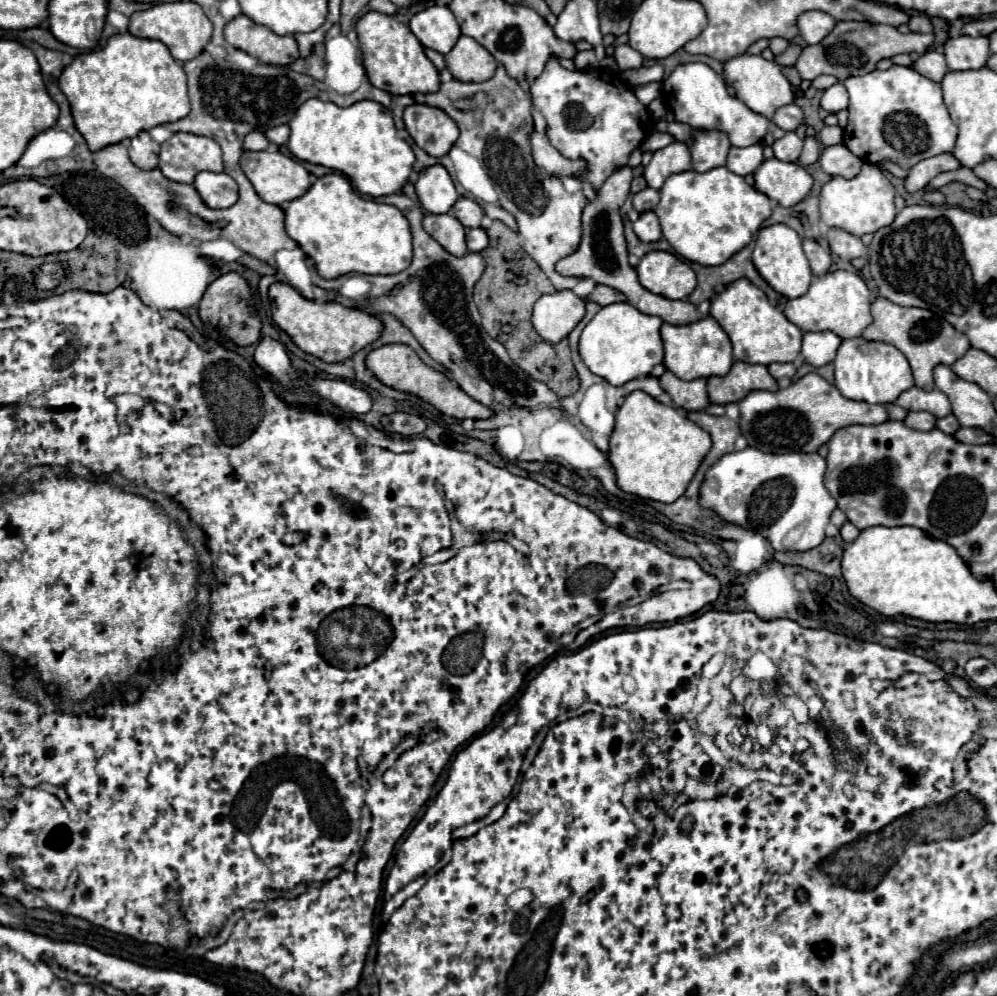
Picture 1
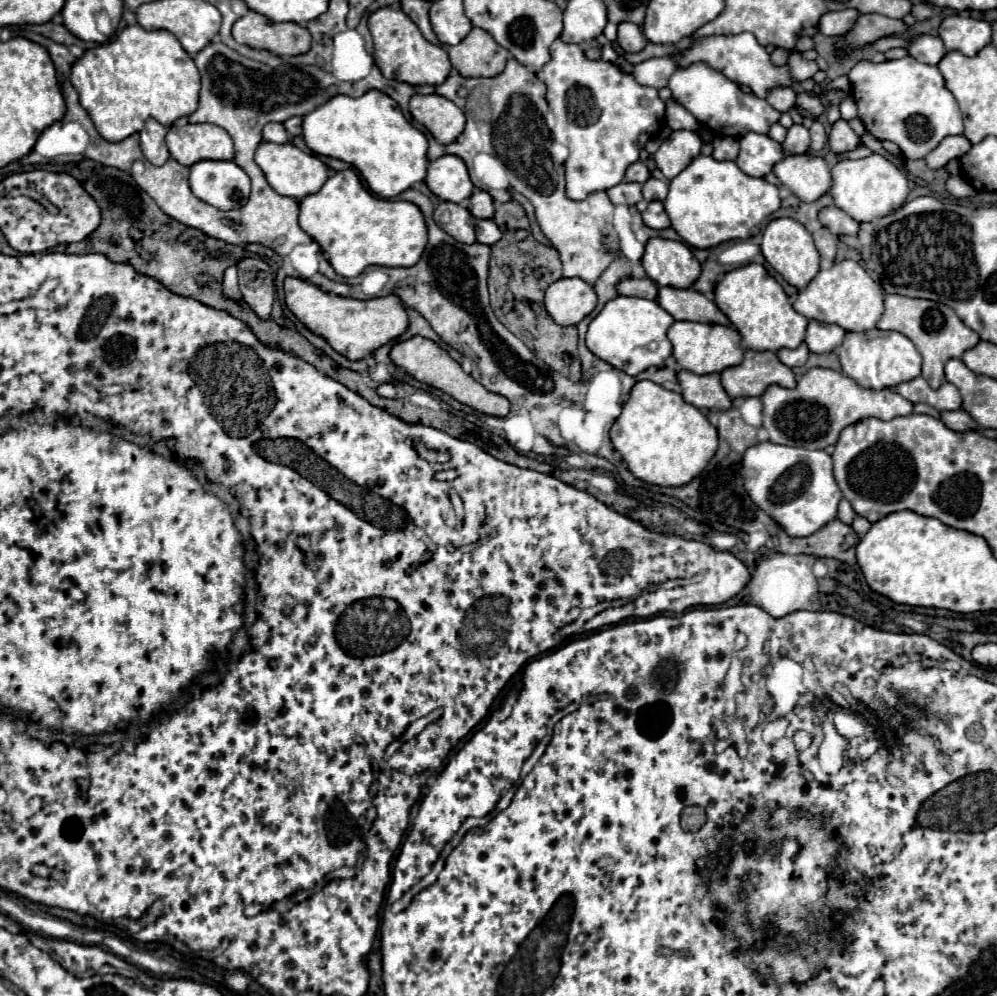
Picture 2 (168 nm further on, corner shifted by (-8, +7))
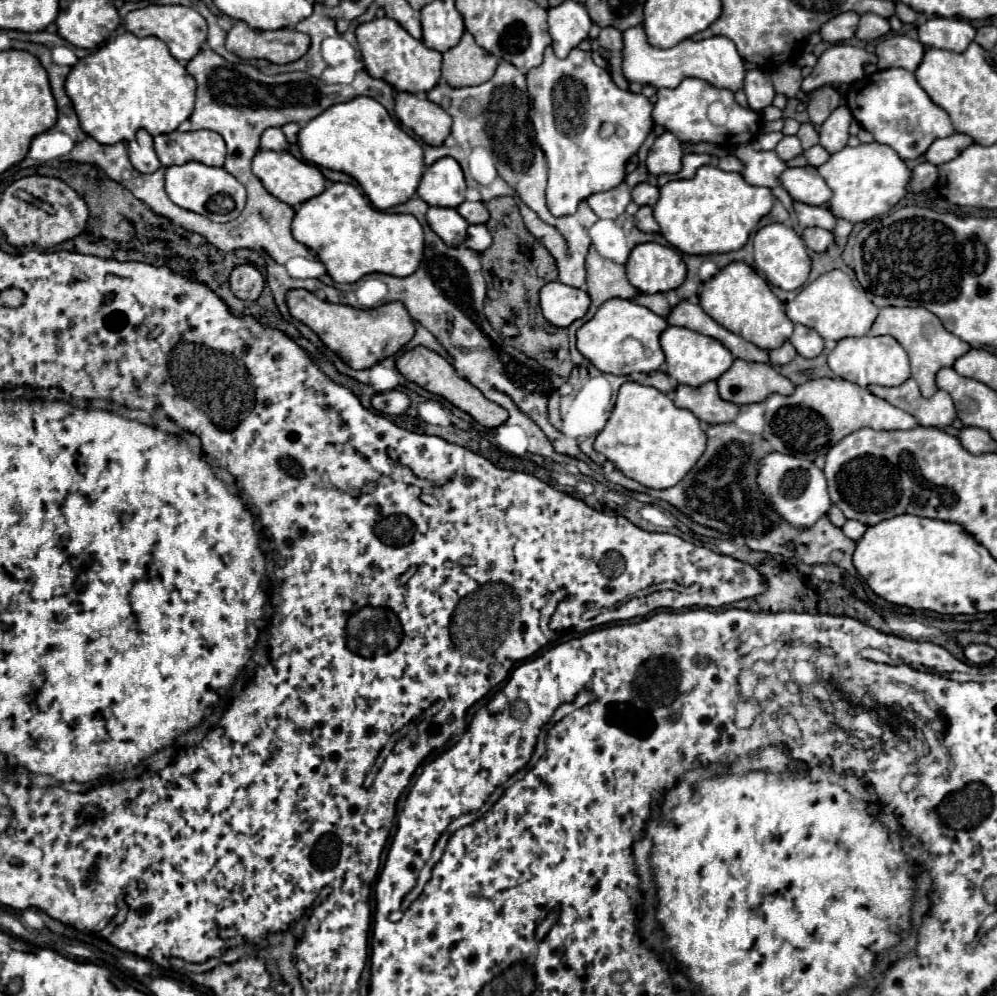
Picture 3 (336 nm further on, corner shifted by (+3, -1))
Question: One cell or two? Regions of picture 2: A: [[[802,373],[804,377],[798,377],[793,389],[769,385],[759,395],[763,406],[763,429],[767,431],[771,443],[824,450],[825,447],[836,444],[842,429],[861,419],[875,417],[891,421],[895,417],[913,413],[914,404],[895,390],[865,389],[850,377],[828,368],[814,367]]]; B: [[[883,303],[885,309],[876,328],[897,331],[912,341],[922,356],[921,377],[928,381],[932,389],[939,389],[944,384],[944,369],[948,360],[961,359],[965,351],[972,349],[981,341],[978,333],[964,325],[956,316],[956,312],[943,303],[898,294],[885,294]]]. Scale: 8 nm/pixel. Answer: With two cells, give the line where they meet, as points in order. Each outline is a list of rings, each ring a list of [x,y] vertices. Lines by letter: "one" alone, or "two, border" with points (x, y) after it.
A: one
B: one

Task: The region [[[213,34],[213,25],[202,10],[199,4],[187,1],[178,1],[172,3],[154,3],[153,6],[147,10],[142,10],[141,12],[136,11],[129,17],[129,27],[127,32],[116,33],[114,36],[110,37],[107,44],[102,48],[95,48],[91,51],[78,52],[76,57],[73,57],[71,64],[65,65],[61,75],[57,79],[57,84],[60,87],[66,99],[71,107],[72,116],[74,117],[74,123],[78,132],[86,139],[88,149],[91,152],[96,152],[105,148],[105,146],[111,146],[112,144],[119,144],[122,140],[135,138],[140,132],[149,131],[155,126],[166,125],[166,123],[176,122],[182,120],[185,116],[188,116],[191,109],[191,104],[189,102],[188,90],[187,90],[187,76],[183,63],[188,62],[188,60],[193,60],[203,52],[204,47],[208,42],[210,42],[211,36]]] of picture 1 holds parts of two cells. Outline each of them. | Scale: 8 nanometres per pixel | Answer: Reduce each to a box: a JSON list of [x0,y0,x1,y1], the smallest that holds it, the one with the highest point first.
[[128,1,213,64],[57,31,191,152]]

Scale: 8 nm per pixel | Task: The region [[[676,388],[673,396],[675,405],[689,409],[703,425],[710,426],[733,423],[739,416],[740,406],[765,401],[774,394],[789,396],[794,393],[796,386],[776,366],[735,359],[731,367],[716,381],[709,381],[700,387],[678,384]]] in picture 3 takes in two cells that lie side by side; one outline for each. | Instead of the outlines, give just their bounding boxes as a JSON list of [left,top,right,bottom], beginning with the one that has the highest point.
[[716,359,796,406],[673,381,740,426]]

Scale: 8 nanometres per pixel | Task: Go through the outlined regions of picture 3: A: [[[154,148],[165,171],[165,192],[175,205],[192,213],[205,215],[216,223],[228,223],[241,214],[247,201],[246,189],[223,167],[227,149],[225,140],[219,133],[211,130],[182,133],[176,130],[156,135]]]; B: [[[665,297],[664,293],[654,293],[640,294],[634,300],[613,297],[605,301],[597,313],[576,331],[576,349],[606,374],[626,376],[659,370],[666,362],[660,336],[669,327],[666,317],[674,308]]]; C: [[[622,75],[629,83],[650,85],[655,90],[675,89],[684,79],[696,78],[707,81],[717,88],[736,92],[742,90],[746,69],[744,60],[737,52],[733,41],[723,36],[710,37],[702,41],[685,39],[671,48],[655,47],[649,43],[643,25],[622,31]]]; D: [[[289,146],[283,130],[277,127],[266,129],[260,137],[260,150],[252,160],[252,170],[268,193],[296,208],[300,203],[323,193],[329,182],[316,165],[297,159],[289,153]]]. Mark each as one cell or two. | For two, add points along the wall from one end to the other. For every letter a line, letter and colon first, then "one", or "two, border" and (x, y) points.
A: two, border (222, 166), (211, 166), (197, 160), (189, 160), (183, 164), (169, 164), (164, 168)
B: two, border (635, 299), (640, 304), (665, 318)
C: one
D: two, border (260, 150), (268, 149), (287, 152)

